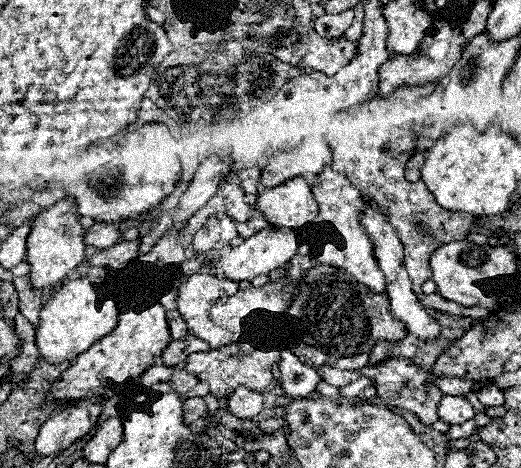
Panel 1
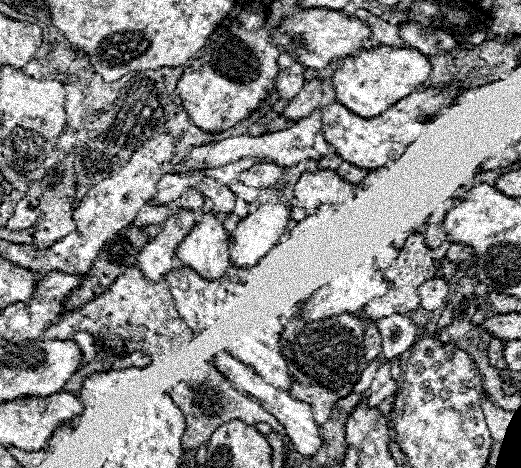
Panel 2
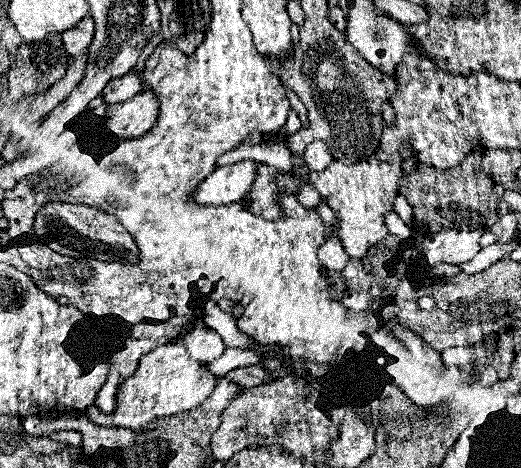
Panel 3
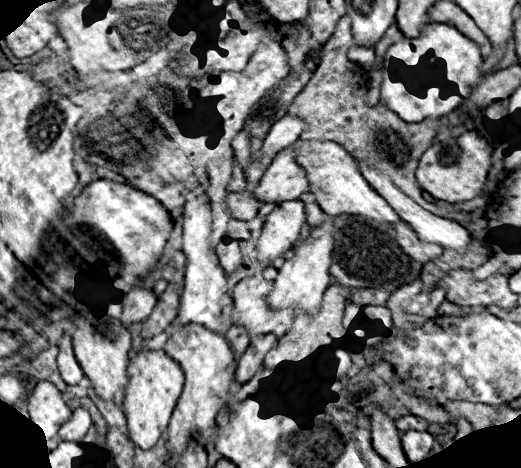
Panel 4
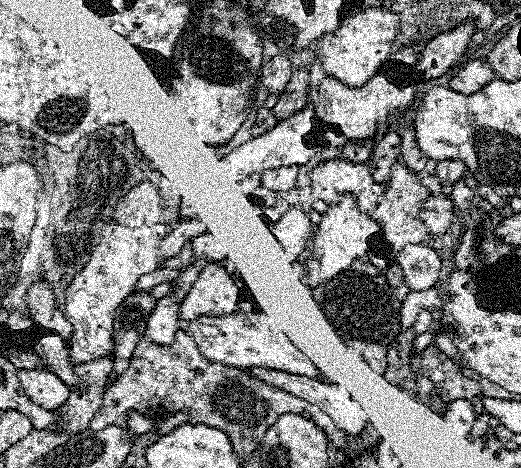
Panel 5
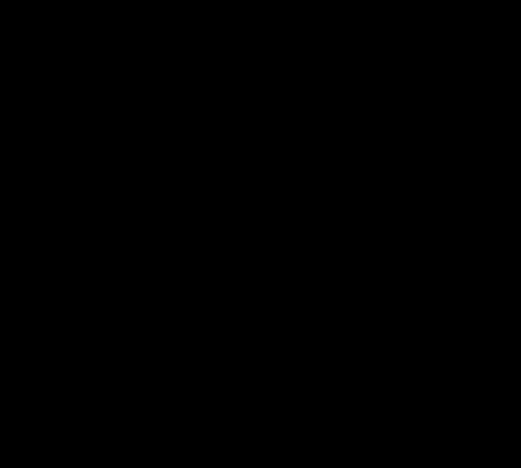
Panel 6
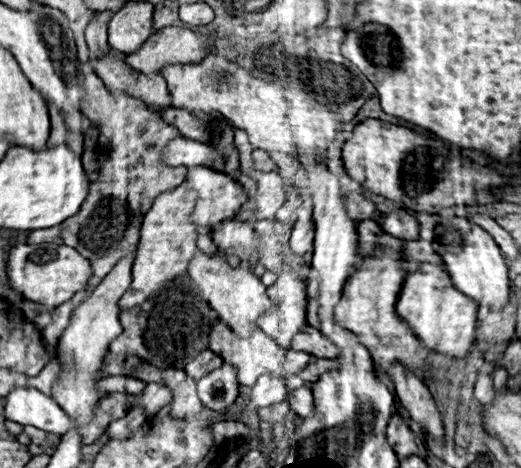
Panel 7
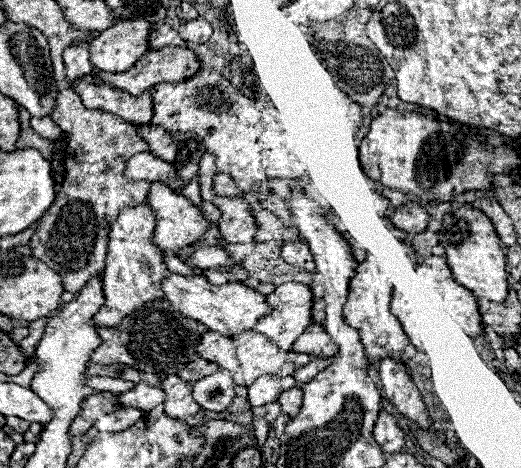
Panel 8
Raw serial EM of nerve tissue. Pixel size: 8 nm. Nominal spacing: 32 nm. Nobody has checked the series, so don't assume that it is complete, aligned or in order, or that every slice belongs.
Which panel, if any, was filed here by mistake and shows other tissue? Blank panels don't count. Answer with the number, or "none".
3

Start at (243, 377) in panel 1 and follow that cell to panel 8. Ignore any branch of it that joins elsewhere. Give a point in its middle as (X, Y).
(249, 356)

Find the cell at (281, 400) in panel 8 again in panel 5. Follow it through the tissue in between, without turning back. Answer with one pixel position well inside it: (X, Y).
(450, 171)

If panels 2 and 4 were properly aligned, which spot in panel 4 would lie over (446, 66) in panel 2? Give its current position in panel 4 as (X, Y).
(147, 464)

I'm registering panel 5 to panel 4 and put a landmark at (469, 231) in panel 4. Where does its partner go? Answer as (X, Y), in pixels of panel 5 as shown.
(353, 435)

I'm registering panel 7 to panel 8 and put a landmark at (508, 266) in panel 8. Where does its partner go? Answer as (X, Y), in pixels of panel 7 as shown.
(511, 273)

